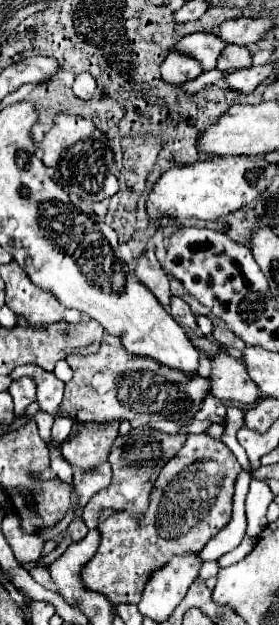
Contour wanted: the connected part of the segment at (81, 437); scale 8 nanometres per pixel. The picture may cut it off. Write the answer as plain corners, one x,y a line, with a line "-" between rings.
110,421
106,429
98,429
94,423
84,423
82,431
70,441
62,443
62,455
80,467
82,471
92,471
108,459
110,445
118,437
118,421

